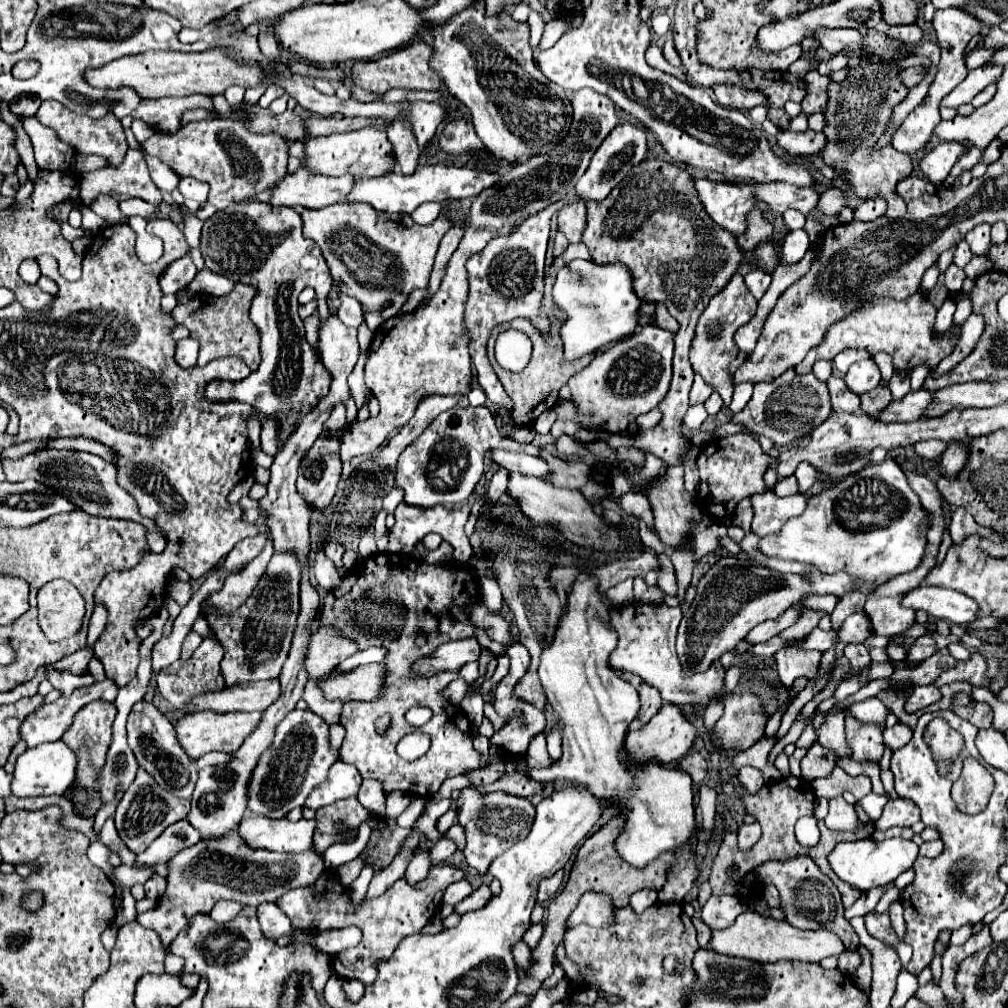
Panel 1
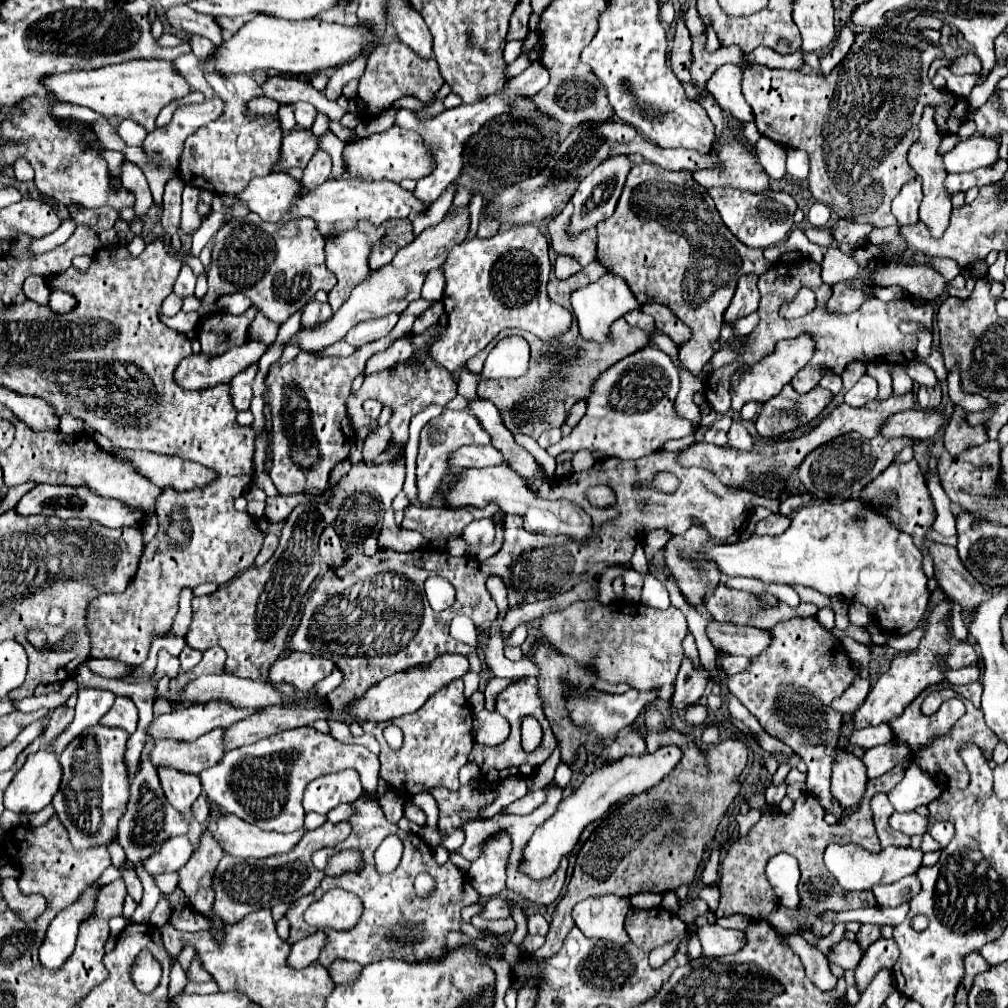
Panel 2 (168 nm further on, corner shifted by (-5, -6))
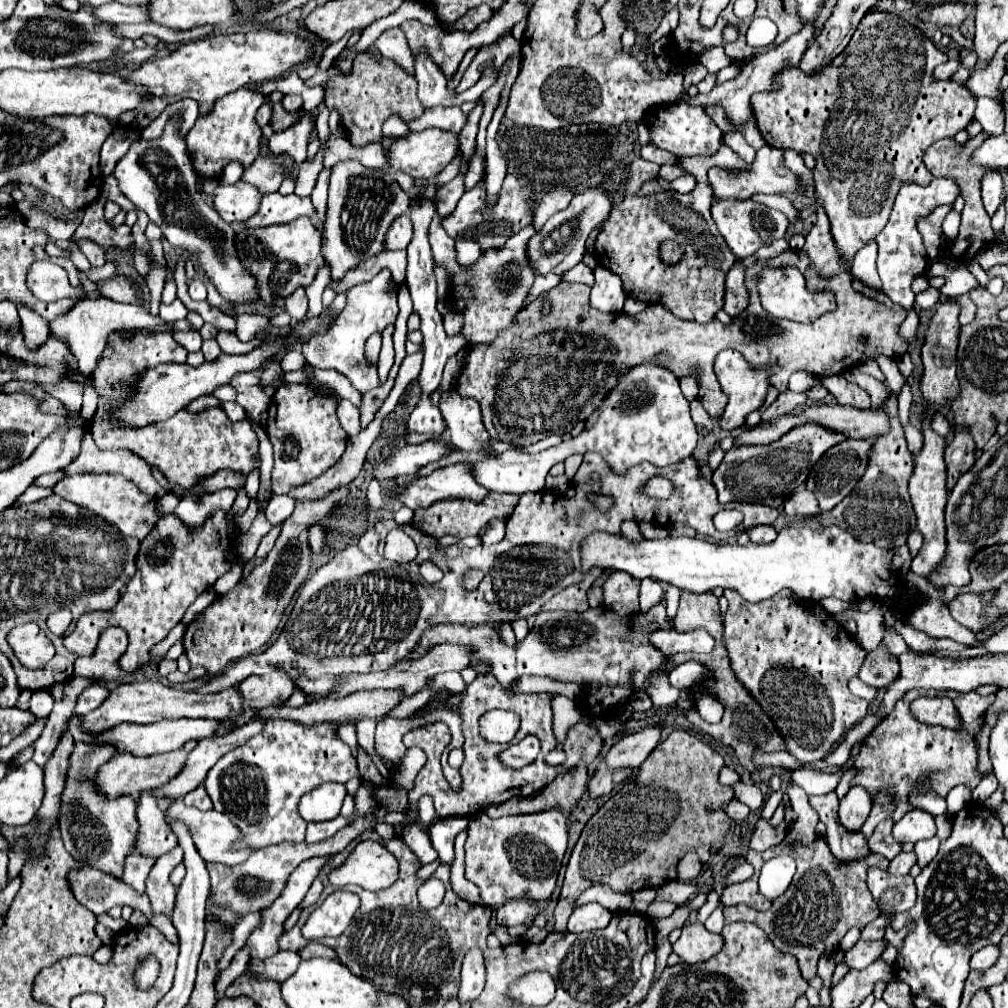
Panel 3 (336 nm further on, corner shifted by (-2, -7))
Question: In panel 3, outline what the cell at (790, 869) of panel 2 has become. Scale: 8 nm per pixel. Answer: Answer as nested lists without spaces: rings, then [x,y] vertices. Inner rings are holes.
[[[779,855],[769,859],[759,875],[759,891],[767,899],[775,899],[783,895],[795,875],[795,861],[787,855]]]

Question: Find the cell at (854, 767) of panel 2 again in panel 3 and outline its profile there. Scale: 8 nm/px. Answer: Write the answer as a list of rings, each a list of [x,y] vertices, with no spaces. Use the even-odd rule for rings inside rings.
[[[851,787],[839,803],[839,821],[847,831],[861,831],[865,817],[869,817],[871,799],[863,787]]]

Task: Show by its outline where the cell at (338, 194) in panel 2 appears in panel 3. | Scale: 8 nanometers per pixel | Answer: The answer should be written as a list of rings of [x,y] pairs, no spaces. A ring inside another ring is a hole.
[[[269,193],[261,199],[257,213],[249,217],[249,221],[243,221],[243,227],[269,227],[293,221],[303,215],[315,217],[315,207],[311,205],[309,197]]]

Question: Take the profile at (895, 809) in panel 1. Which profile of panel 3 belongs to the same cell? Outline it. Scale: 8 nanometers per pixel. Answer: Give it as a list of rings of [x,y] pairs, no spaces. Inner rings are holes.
[[[923,809],[909,811],[899,823],[893,825],[893,837],[899,843],[907,843],[907,841],[917,843],[921,839],[931,839],[933,835],[935,835],[933,815]]]

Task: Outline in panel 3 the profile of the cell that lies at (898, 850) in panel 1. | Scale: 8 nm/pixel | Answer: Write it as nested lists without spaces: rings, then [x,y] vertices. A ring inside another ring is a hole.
[[[903,851],[889,863],[889,873],[891,875],[907,875],[909,869],[915,865],[915,861],[917,861],[917,857],[915,857],[913,851],[911,853]]]

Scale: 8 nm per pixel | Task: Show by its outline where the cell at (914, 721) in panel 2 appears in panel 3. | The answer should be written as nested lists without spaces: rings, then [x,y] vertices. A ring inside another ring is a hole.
[[[911,690],[903,701],[899,701],[893,711],[869,733],[869,737],[861,743],[859,757],[855,759],[853,767],[857,769],[857,775],[851,779],[853,785],[861,785],[873,793],[881,793],[881,789],[893,789],[893,801],[895,813],[891,813],[893,821],[899,821],[905,813],[913,811],[915,807],[909,803],[909,793],[915,787],[931,789],[939,797],[947,797],[947,793],[957,785],[967,785],[969,789],[975,789],[977,783],[983,779],[983,773],[977,769],[977,745],[975,745],[975,733],[981,729],[985,711],[993,703],[993,697],[981,697],[979,693],[959,693],[956,691],[929,690],[929,696],[946,696],[953,699],[955,709],[961,719],[959,729],[947,729],[937,725],[927,725],[917,721],[909,705],[913,699],[917,699],[920,692]]]

